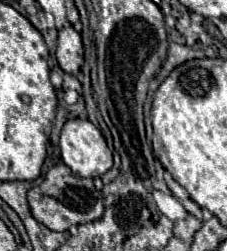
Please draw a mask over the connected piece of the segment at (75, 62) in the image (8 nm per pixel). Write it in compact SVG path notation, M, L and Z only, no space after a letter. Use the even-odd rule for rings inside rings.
M66 23L58 31L58 49L56 49L58 65L66 71L76 75L80 71L80 65L84 62L84 47L82 37L70 23Z

